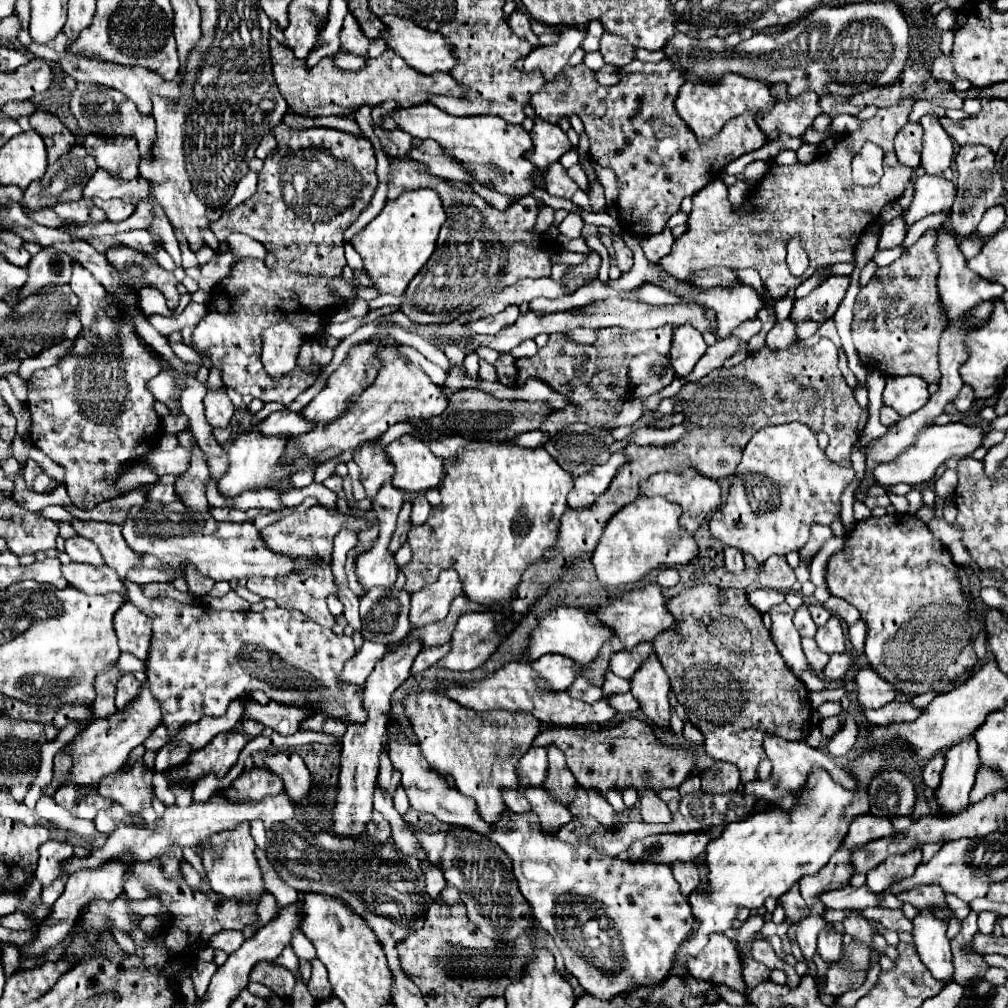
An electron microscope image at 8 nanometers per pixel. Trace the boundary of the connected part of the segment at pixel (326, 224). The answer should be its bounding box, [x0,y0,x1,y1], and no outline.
[193,127,377,405]

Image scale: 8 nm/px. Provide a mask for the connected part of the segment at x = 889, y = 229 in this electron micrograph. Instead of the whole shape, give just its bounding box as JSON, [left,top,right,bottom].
[879,219,907,249]

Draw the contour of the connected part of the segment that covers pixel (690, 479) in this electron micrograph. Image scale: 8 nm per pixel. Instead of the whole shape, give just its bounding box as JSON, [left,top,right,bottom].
[639,469,721,533]

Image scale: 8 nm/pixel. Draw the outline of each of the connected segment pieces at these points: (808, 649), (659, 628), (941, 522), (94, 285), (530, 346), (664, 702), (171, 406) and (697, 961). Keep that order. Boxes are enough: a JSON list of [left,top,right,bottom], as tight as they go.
[[801,639,829,673],[589,585,675,649],[927,515,961,545],[71,265,117,329],[511,339,537,359],[631,653,671,731],[147,369,181,417],[687,935,747,991]]

